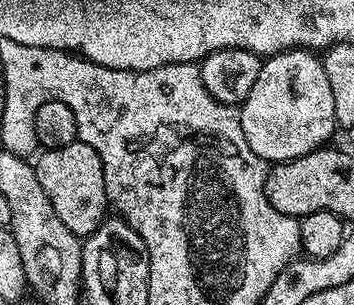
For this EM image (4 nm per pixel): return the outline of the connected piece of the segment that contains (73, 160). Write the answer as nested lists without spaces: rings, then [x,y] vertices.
[[[79,141],[72,145],[64,145],[60,149],[43,150],[33,160],[33,164],[36,178],[40,180],[44,193],[48,193],[52,209],[56,209],[56,217],[60,217],[60,221],[64,221],[64,225],[68,225],[68,229],[72,229],[74,235],[93,235],[108,215],[104,165],[100,161],[99,153],[90,145]]]

